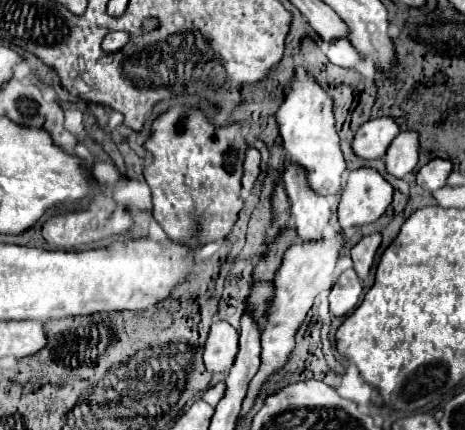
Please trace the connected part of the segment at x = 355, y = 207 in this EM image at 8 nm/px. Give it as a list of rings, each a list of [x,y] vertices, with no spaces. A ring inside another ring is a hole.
[[[375,169],[351,171],[337,209],[341,227],[353,229],[377,221],[389,207],[391,199],[391,185]]]

